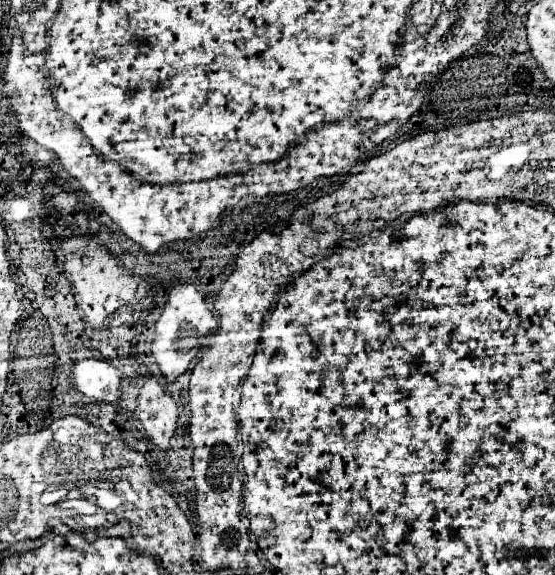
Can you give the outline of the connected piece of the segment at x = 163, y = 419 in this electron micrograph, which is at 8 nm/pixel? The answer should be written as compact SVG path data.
M148 375L140 395L138 395L138 419L144 425L144 431L148 437L160 447L170 447L170 437L176 431L178 423L178 403L176 399L160 385L160 379L154 375Z

